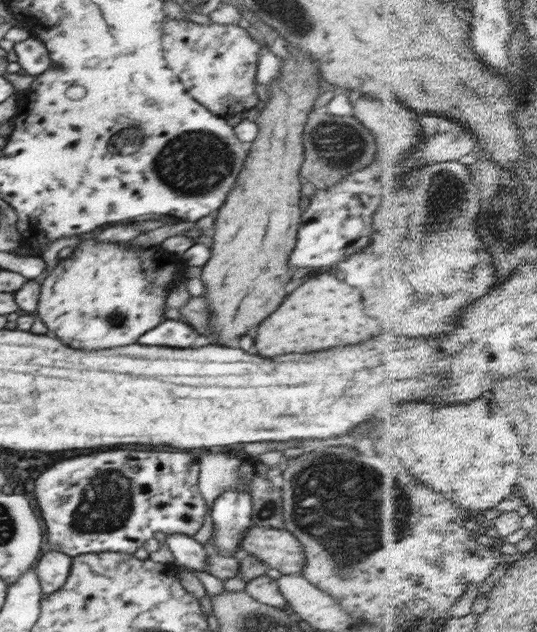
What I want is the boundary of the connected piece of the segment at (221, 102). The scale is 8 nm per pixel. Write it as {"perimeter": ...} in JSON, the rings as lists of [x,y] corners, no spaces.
{"perimeter":[[[166,18],[161,44],[168,67],[195,100],[214,115],[246,114],[260,102],[256,96],[256,72],[259,51],[265,43],[258,41],[253,31],[234,24],[197,24]]]}

